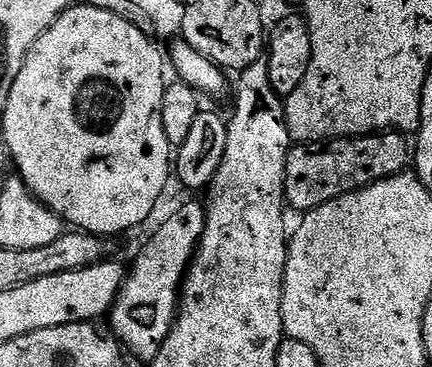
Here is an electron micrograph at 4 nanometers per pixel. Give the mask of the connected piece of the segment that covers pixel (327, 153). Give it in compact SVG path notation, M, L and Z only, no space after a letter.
M389 131L367 133L365 137L333 137L330 141L300 143L289 149L284 176L284 200L289 210L297 209L297 214L309 213L312 209L330 203L335 197L364 189L387 177L405 172L410 165L410 141L405 134Z

